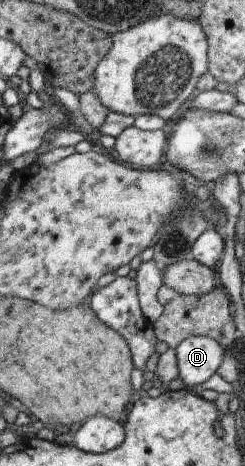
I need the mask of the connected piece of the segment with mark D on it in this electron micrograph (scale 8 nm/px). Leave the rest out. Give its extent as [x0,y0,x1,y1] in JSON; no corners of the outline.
[175,336,224,387]

